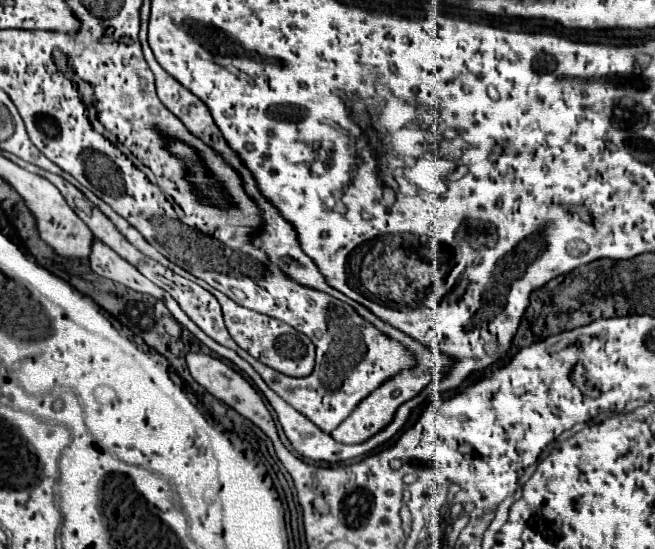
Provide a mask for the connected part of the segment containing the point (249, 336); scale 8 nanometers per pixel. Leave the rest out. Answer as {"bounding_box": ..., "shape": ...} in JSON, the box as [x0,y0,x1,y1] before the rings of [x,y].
{"bounding_box":[212,290,314,378],"shape":[[[214,290],[212,294],[218,298],[218,302],[222,306],[224,322],[226,322],[226,328],[228,328],[232,340],[242,350],[246,350],[250,356],[254,356],[262,364],[266,364],[266,366],[270,366],[270,368],[286,374],[286,376],[302,378],[302,376],[308,376],[312,372],[312,368],[314,368],[314,344],[310,342],[308,336],[304,336],[302,332],[284,324],[282,320],[270,318],[266,314],[258,314],[254,310],[248,310],[248,308],[236,304],[234,300],[230,300],[226,294],[222,294],[218,290]]]}

